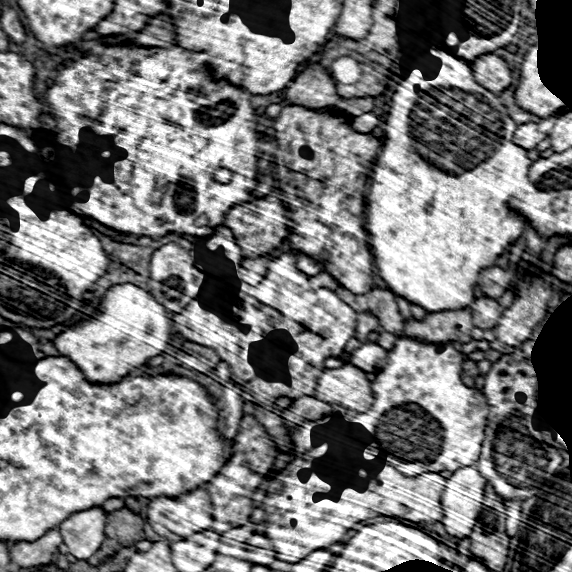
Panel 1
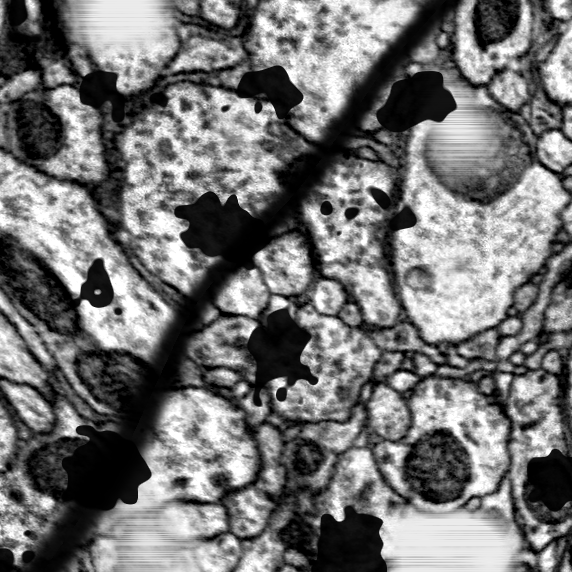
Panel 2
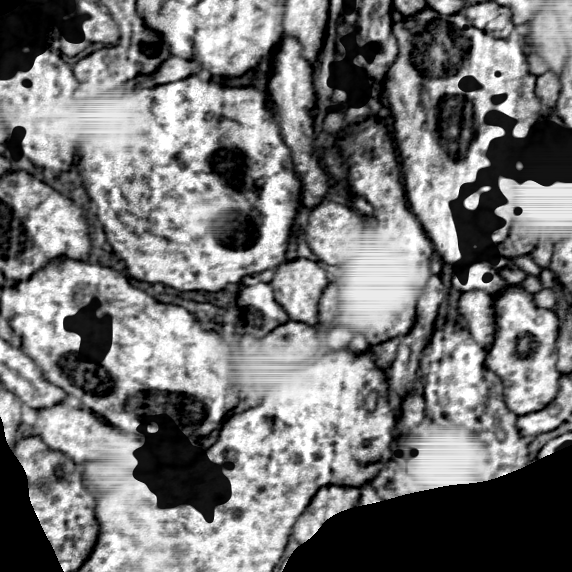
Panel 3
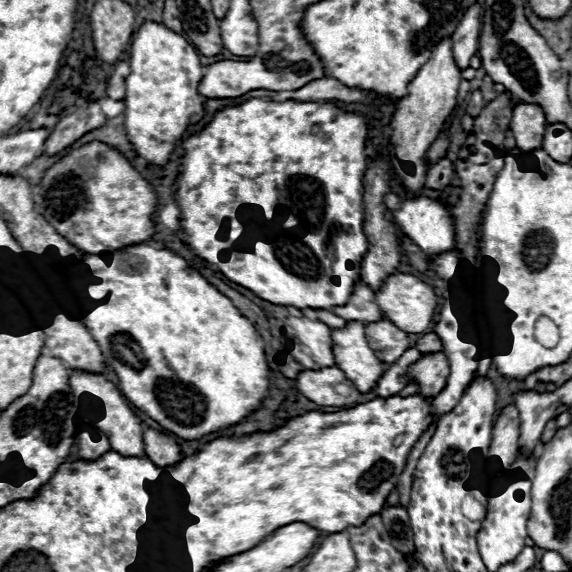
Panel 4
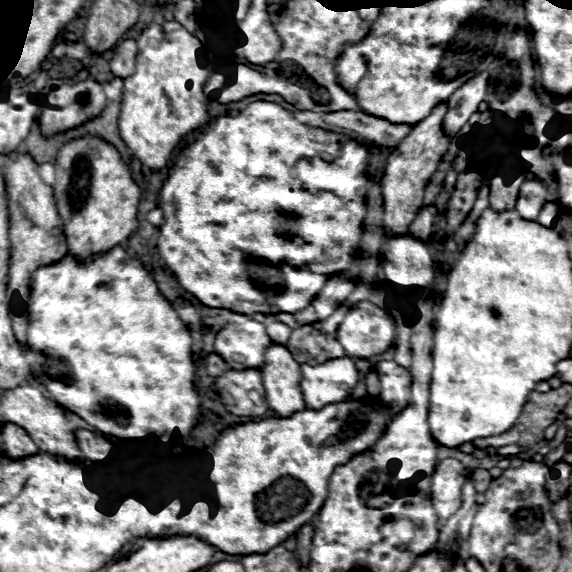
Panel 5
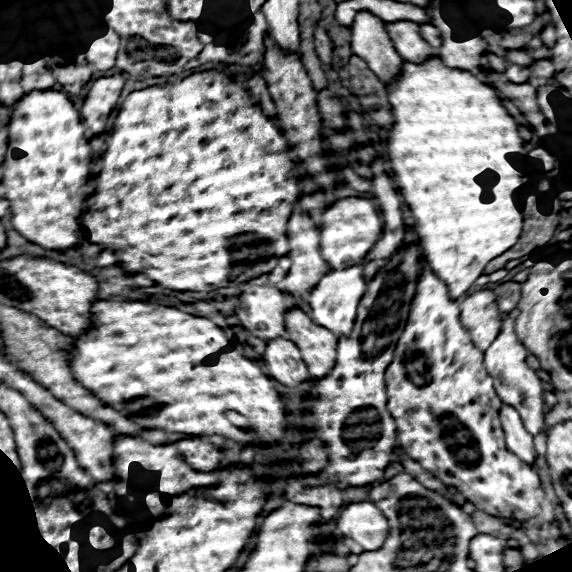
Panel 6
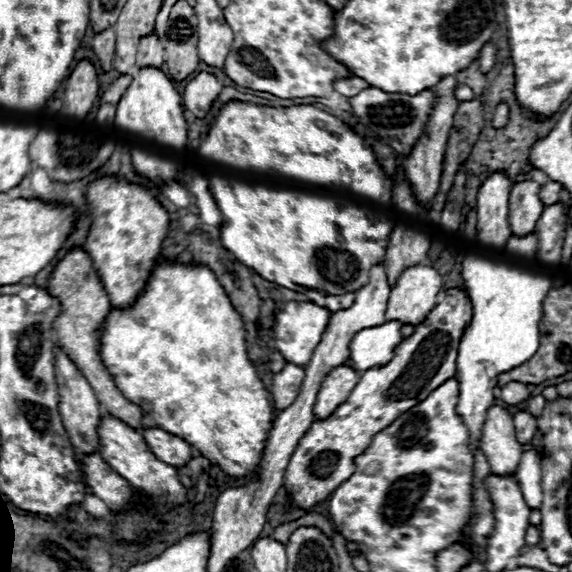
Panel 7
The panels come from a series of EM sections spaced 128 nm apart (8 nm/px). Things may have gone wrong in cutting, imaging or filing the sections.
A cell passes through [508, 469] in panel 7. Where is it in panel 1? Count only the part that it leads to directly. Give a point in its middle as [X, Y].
[349, 387]

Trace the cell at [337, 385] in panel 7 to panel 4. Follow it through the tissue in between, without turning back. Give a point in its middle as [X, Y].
[356, 359]

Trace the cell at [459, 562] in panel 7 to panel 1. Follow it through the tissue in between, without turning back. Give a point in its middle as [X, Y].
[428, 421]

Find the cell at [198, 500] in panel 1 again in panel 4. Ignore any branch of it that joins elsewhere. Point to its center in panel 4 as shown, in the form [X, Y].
[242, 571]

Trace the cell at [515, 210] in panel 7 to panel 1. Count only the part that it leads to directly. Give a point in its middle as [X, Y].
[492, 71]

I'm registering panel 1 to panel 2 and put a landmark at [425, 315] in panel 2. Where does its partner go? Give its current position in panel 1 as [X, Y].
[397, 294]

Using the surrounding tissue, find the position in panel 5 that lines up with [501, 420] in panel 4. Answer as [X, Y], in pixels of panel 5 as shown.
[432, 461]

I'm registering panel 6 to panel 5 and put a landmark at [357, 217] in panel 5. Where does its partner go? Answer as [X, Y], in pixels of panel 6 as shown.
[260, 138]

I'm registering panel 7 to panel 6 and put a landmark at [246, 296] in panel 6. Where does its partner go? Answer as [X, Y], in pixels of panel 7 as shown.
[290, 305]

